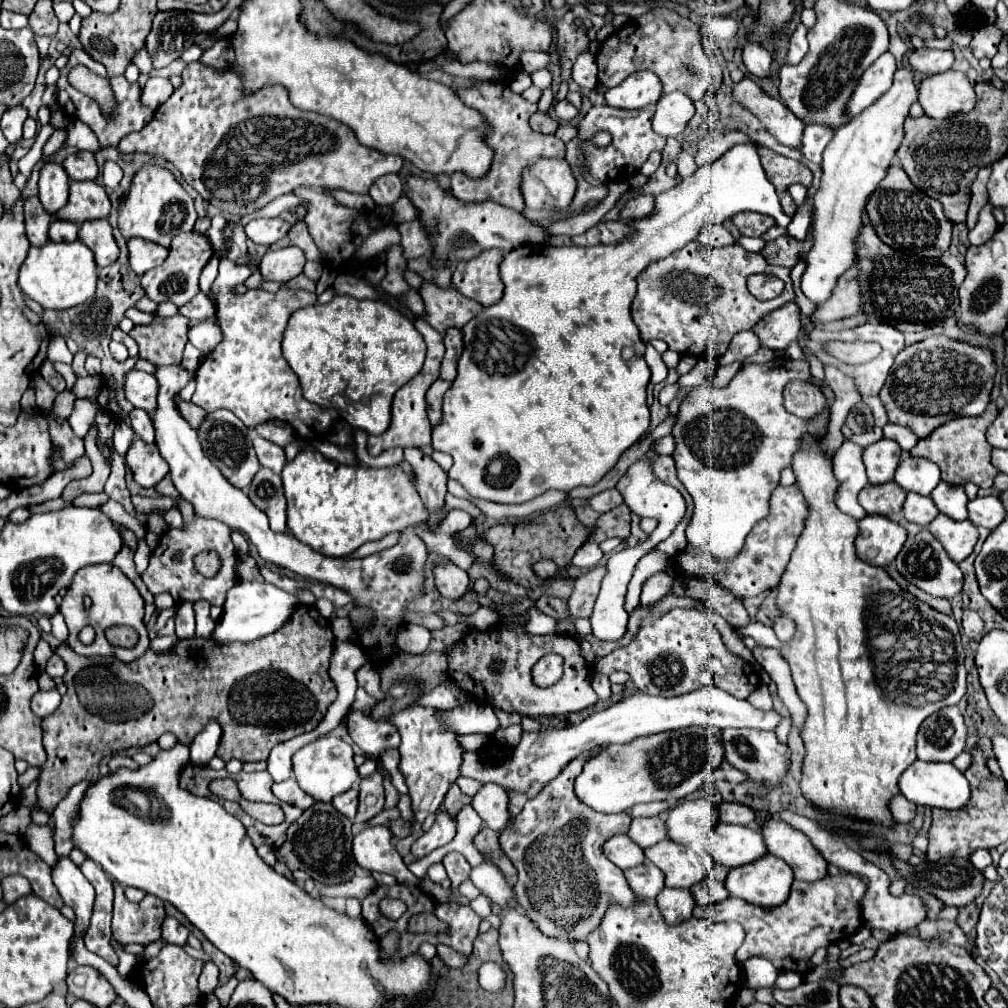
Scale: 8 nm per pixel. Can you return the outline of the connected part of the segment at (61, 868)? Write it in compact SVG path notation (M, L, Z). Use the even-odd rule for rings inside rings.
M57 857L57 863L51 869L51 877L65 905L73 907L73 911L77 913L75 929L79 929L79 933L85 933L95 901L95 891L91 883L83 877L81 869L69 857Z

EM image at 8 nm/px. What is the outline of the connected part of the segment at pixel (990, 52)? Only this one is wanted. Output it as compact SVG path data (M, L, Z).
M981 23L979 27L973 29L973 41L971 41L973 55L977 59L981 59L981 57L993 59L997 53L997 47L1001 43L1001 37L1003 37L1003 33L995 25Z

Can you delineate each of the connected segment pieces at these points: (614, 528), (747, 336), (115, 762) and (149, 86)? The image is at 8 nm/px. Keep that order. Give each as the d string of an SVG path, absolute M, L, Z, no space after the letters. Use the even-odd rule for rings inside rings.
M619 505L599 517L597 531L595 531L595 535L591 535L589 541L601 543L607 537L629 537L629 523L631 523L629 507Z
M741 331L741 333L737 333L737 335L731 339L729 349L727 349L727 353L719 359L719 363L725 365L725 363L733 363L733 361L737 361L737 359L747 359L747 357L751 357L759 347L761 347L761 343L759 343L759 339L757 339L757 335L755 335L753 331Z
M115 755L115 757L111 757L111 761L109 761L109 769L111 771L117 771L119 767L127 767L127 769L137 769L139 765L131 759L131 757L121 757L121 755Z
M149 77L143 87L143 93L141 93L141 105L149 107L149 109L157 109L171 97L171 93L173 93L173 85L169 83L169 79Z

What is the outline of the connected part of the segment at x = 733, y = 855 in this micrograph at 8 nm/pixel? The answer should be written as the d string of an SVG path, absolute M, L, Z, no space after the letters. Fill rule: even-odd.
M725 823L715 827L715 833L707 839L705 849L715 859L715 863L729 869L753 863L767 853L765 843L757 831L751 827Z

